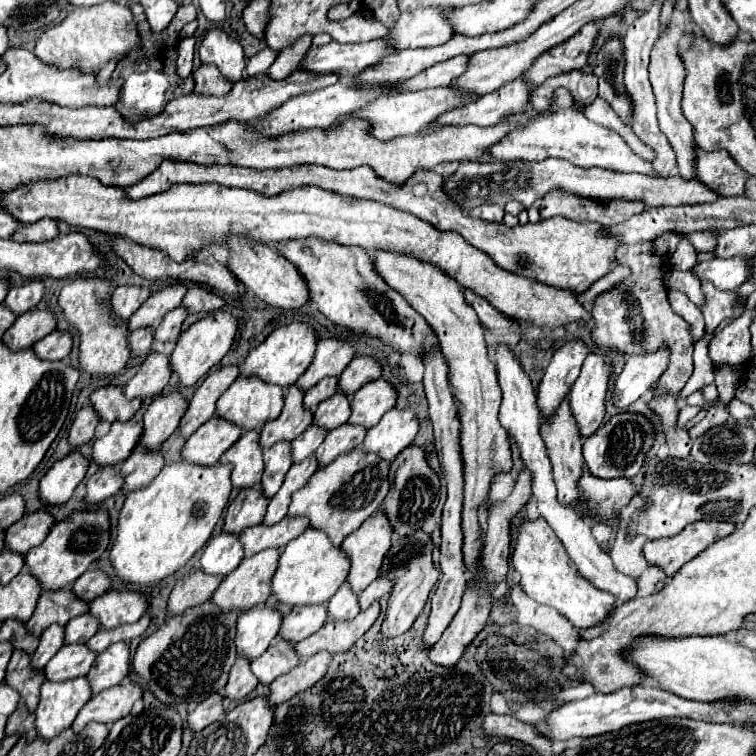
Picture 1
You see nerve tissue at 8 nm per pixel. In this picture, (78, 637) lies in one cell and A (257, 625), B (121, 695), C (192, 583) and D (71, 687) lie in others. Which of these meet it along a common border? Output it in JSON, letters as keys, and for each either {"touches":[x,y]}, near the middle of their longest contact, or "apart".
{"A":"apart","B":"apart","C":"apart","D":"apart"}

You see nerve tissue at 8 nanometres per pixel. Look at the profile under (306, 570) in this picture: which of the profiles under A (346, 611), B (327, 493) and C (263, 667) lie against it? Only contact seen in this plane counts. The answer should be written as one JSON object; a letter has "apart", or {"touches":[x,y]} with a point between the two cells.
{"A":{"touches":[335,591]},"B":{"touches":[325,534]},"C":"apart"}

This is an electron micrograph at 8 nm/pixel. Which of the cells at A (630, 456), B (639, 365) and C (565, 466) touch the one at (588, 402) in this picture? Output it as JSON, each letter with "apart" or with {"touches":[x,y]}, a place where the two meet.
{"A":{"touches":[595,431]},"B":{"touches":[610,392]},"C":{"touches":[575,417]}}

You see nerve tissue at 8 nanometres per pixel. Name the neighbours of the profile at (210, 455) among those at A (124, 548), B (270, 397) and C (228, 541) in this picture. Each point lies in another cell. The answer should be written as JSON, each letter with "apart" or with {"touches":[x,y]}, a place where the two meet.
{"A":{"touches":[198,464]},"B":{"touches":[229,422]},"C":"apart"}

